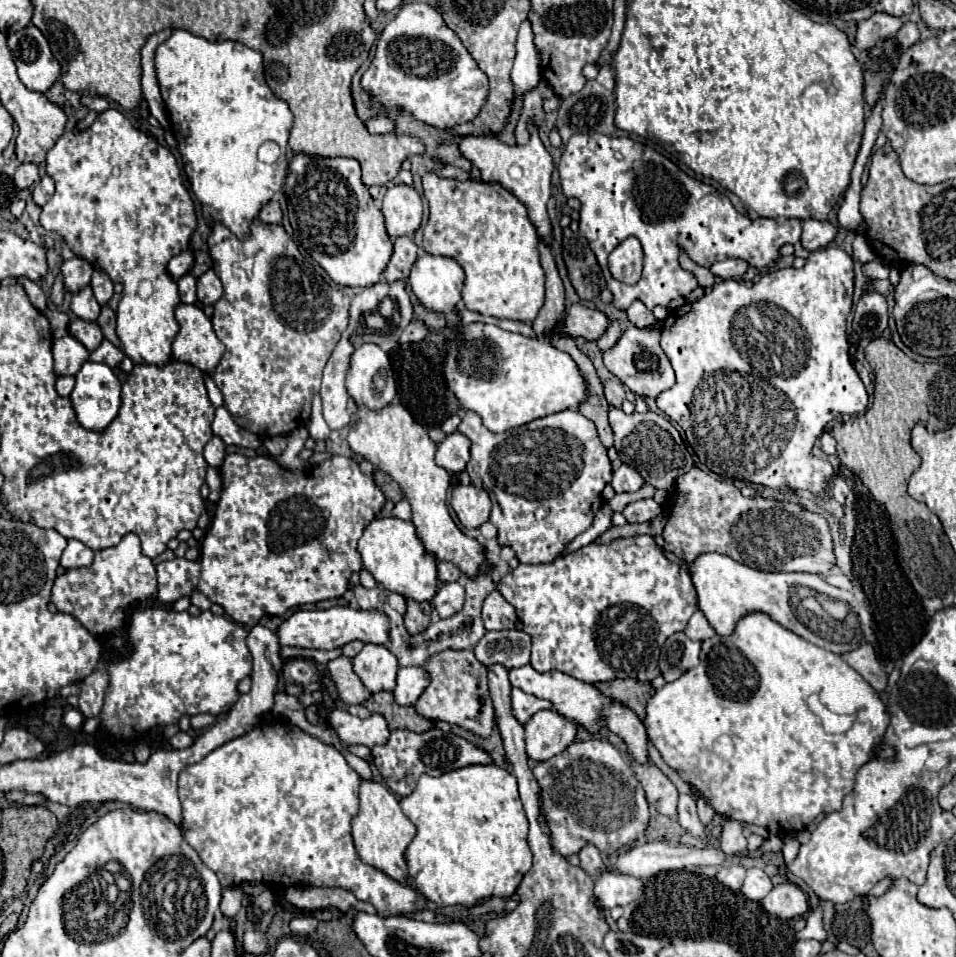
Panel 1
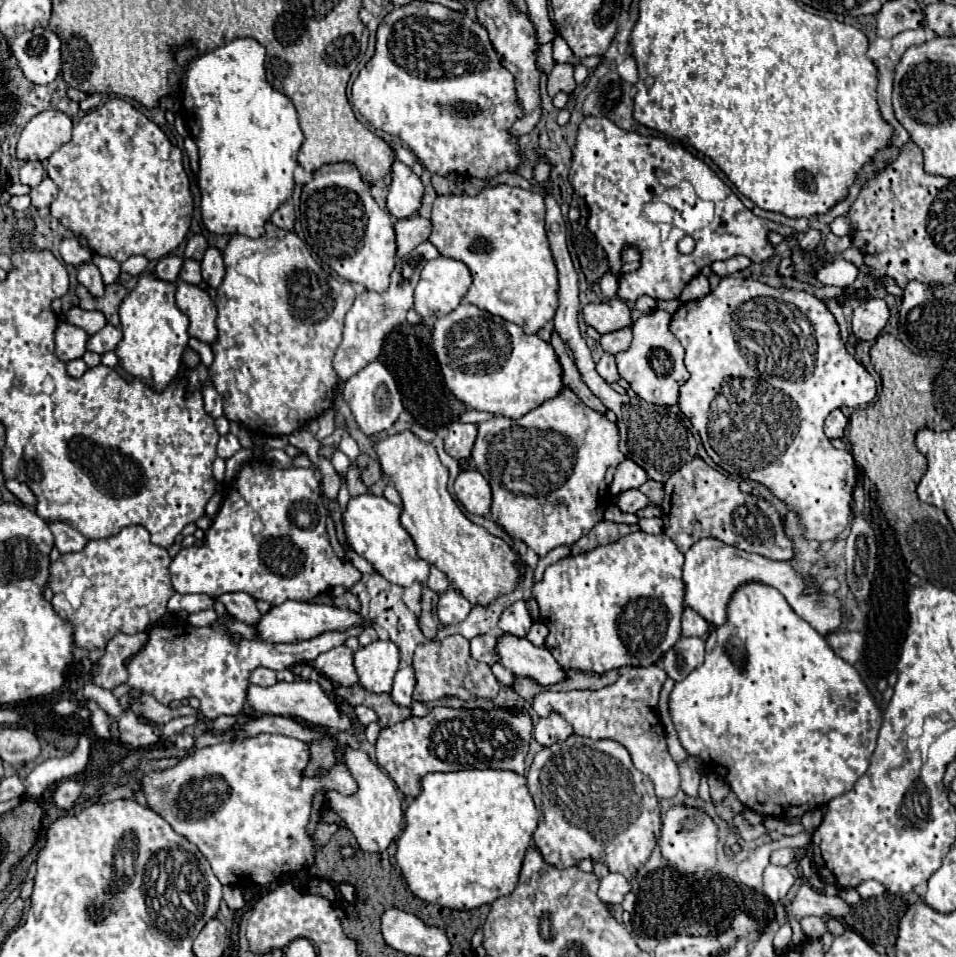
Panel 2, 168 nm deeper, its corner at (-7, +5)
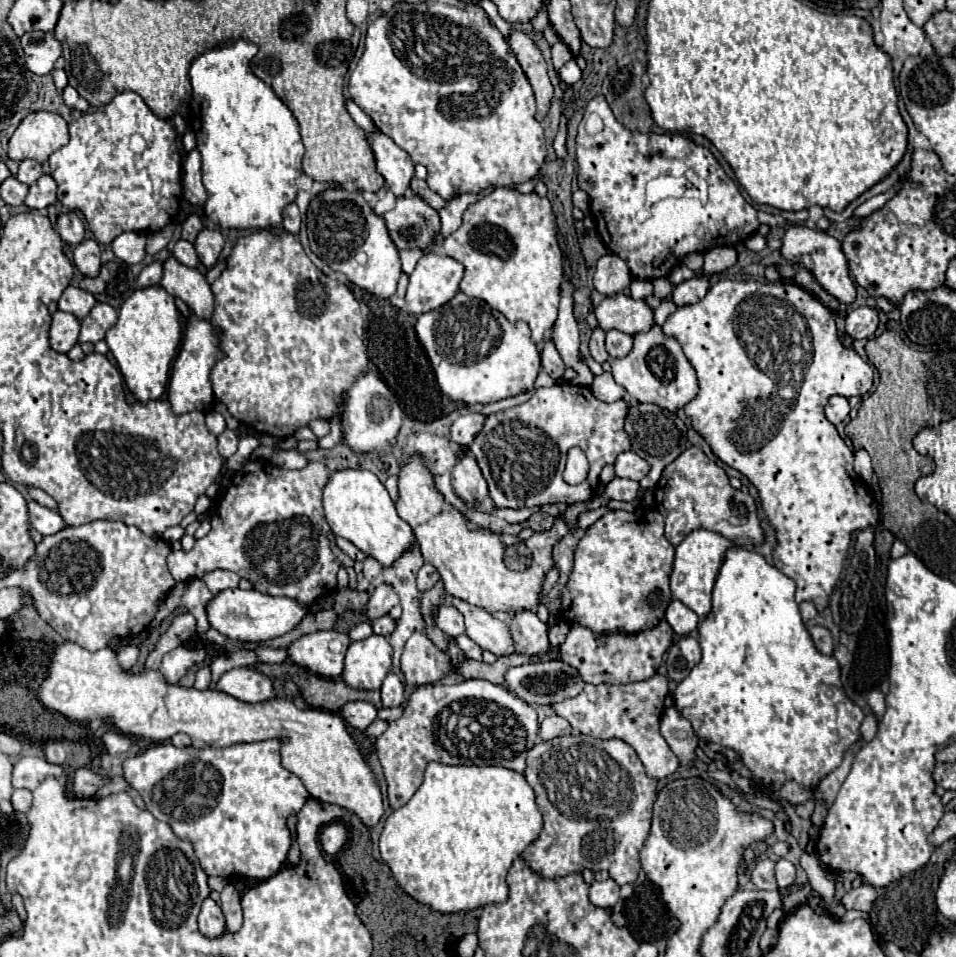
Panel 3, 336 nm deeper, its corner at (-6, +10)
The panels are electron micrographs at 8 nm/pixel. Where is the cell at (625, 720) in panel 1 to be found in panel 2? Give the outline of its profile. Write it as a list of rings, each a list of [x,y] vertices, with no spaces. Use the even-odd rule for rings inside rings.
[[[501,633],[495,643],[499,663],[519,677],[531,677],[541,685],[551,685],[565,679],[563,667],[553,659],[549,649],[535,647],[531,641]]]

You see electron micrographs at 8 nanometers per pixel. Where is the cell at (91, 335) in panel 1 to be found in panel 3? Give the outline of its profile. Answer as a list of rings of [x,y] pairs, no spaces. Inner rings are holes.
[[[68,286],[62,294],[62,298],[58,300],[58,308],[62,312],[74,314],[78,320],[86,318],[90,314],[90,310],[94,308],[94,304],[96,304],[94,296],[90,296],[82,288],[74,288],[74,286]]]

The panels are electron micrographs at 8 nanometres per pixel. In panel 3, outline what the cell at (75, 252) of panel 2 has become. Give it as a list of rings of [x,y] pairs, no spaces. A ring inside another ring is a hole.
[[[66,212],[62,216],[58,216],[58,222],[56,222],[56,228],[58,228],[58,234],[60,238],[70,244],[70,246],[78,246],[82,240],[84,240],[84,224],[82,220],[78,218],[76,212]]]

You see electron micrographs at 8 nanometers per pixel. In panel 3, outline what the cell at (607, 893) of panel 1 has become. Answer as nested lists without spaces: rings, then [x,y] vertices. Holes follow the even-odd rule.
[[[608,878],[608,880],[602,880],[602,882],[592,882],[590,886],[590,902],[594,906],[600,906],[600,908],[612,908],[620,898],[620,886]]]

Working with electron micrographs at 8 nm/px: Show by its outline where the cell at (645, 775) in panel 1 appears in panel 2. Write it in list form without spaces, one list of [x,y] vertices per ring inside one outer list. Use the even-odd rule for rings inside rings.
[[[657,665],[651,667],[627,667],[621,671],[613,685],[597,691],[543,691],[535,695],[533,709],[539,717],[549,717],[551,713],[563,715],[575,729],[577,735],[589,739],[613,739],[621,743],[633,759],[633,765],[645,773],[653,785],[659,799],[673,797],[679,791],[679,771],[677,763],[671,759],[665,743],[665,731],[657,713],[657,701],[667,673]]]

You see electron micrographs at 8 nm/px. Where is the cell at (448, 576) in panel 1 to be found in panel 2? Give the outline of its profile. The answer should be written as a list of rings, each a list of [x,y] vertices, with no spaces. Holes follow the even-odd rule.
[[[431,567],[431,573],[429,573],[429,579],[427,579],[427,587],[433,589],[435,593],[443,593],[449,589],[449,581],[447,581],[447,575],[443,571],[439,571],[437,567]]]

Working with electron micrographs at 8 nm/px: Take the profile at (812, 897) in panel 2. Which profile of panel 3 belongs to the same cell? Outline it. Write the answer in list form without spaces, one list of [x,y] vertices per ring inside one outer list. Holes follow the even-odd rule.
[[[860,886],[852,888],[842,896],[842,904],[846,910],[862,910],[868,912],[872,908],[872,902],[878,898],[878,890],[874,886]]]

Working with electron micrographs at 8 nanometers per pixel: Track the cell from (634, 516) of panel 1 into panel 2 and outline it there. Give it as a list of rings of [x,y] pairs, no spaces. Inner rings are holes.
[[[639,489],[623,491],[623,493],[619,493],[619,499],[617,499],[617,507],[625,513],[635,513],[647,505],[649,505],[649,499]]]

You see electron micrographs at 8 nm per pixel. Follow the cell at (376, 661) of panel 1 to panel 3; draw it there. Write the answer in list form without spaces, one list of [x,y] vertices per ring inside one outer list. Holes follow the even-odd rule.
[[[370,636],[360,642],[352,642],[342,678],[352,688],[378,690],[392,668],[392,646],[384,636]]]

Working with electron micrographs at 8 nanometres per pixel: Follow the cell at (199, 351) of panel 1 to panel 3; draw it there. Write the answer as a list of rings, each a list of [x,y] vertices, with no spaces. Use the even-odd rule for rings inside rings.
[[[168,258],[164,262],[164,276],[160,286],[174,298],[180,298],[200,320],[210,320],[214,310],[214,296],[202,272],[186,268],[178,260]]]

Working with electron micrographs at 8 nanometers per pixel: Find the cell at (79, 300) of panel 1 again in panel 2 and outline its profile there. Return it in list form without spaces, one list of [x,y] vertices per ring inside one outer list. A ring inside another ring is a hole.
[[[87,261],[87,263],[83,263],[83,265],[77,267],[77,281],[79,281],[81,285],[85,285],[91,295],[95,295],[95,297],[101,297],[101,295],[103,295],[105,283],[103,283],[103,279],[101,279],[99,269],[97,269],[91,261]]]

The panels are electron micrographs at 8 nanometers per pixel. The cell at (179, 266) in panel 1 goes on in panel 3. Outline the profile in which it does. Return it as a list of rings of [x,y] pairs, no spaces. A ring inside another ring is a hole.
[[[150,262],[138,276],[138,286],[154,286],[162,280],[162,262]]]

